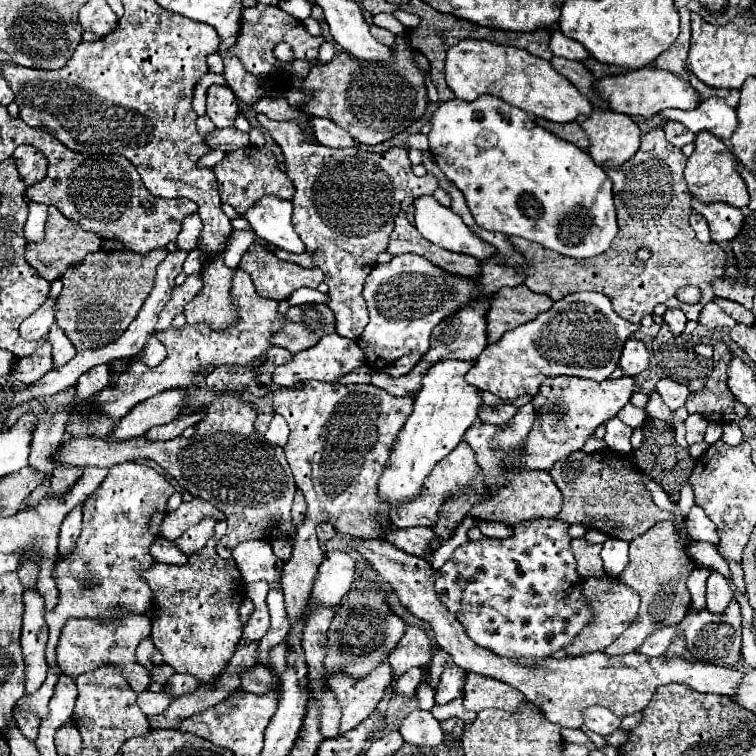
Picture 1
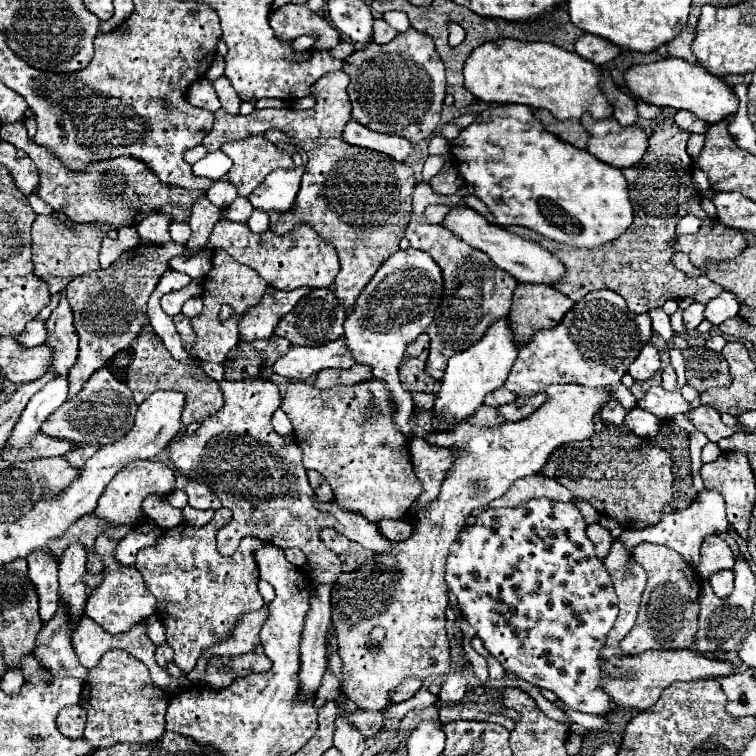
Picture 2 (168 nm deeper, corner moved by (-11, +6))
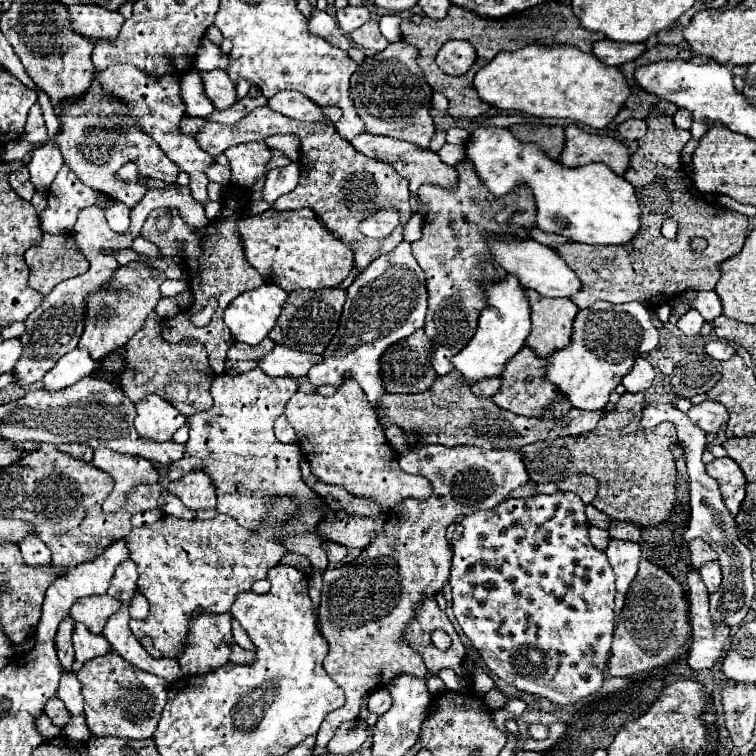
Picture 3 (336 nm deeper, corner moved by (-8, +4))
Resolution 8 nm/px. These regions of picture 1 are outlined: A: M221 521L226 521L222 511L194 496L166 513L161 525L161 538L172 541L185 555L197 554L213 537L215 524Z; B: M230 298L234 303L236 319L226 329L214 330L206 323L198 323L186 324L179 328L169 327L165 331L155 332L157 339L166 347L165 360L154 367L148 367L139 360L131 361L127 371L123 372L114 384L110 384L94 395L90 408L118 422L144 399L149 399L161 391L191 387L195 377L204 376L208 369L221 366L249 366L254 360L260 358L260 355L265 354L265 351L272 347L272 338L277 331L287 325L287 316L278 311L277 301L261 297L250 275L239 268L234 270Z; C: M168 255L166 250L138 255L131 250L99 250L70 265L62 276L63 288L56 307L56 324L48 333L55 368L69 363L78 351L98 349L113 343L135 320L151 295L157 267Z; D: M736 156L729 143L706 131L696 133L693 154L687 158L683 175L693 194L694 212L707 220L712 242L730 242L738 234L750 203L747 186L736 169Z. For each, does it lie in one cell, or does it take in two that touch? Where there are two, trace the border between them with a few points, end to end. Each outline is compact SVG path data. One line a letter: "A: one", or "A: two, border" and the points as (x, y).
A: two, border (216, 522), (210, 517), (205, 517), (187, 528), (172, 541)
B: one
C: two, border (56, 323), (67, 337), (78, 350)
D: two, border (694, 201), (704, 203), (727, 202), (732, 206), (745, 209)

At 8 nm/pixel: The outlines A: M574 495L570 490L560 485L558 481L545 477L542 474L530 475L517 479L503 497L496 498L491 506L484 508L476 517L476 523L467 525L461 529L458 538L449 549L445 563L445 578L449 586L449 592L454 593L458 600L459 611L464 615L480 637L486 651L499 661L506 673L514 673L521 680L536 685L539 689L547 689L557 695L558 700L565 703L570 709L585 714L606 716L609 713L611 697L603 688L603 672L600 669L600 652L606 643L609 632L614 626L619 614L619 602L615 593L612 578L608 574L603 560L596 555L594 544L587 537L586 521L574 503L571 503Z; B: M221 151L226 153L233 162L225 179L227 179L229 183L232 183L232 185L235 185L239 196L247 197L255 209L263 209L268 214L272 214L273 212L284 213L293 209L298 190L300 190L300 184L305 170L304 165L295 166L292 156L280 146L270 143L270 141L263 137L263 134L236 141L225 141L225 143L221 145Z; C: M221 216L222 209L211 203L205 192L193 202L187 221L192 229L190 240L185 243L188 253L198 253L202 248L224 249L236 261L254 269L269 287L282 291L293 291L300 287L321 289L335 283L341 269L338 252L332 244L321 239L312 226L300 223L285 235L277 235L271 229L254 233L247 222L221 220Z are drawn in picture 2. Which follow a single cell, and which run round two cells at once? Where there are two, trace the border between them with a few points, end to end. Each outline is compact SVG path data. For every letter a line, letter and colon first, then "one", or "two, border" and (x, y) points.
A: two, border (570, 502), (540, 496), (530, 498), (515, 506), (491, 506)
B: two, border (295, 166), (274, 168), (251, 191), (248, 197)
C: two, border (220, 220), (212, 226), (205, 247)

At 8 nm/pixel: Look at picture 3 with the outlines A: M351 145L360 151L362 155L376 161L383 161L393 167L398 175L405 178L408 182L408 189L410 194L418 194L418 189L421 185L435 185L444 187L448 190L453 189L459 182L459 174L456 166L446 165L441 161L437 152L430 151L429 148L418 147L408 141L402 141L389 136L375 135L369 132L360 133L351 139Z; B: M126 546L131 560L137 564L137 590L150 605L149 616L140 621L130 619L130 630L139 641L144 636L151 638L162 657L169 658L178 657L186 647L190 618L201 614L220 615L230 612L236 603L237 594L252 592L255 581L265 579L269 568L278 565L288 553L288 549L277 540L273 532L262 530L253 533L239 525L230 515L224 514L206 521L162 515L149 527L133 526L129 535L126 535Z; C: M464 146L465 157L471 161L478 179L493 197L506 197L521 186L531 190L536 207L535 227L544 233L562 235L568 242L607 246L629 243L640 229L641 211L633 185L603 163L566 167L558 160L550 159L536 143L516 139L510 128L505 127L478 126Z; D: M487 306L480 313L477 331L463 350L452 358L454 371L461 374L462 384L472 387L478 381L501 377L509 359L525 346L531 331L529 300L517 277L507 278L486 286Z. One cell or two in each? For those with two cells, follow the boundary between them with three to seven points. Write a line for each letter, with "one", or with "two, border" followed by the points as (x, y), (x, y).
A: one
B: one
C: one
D: one

